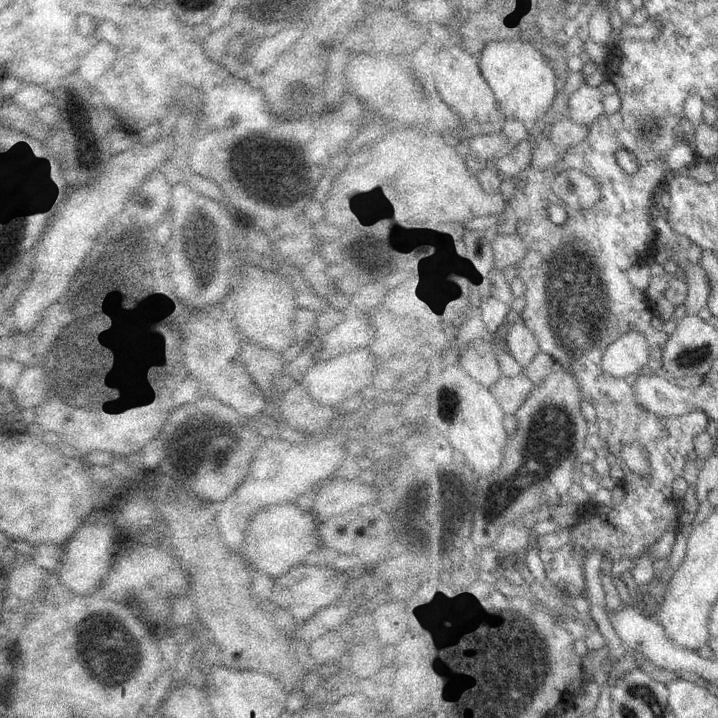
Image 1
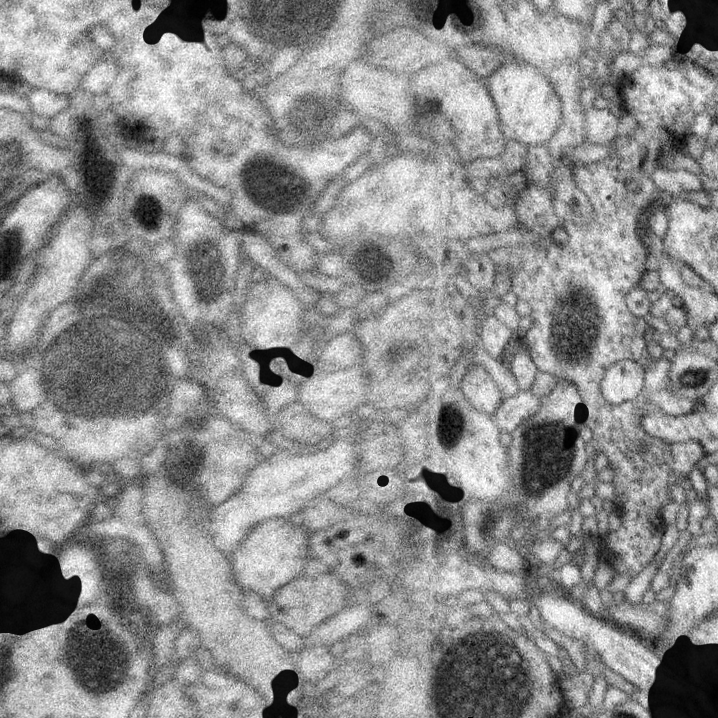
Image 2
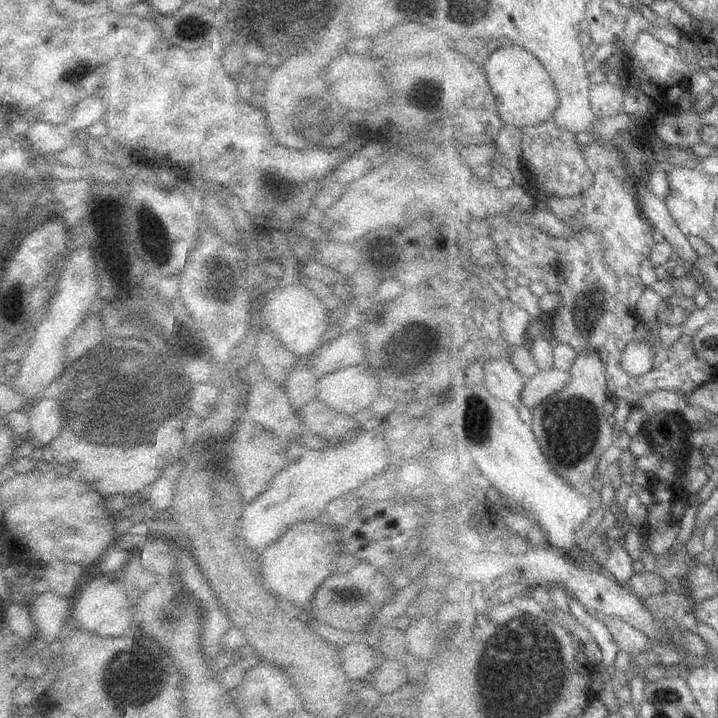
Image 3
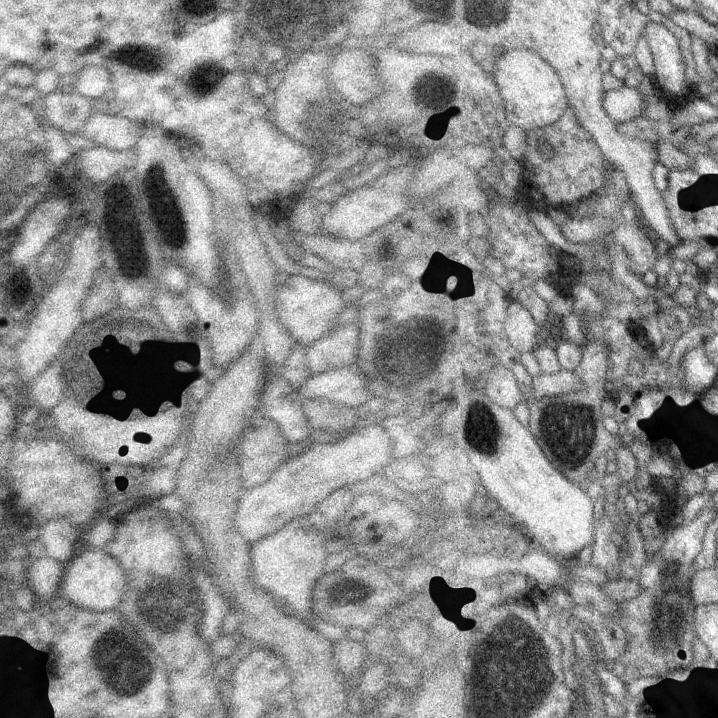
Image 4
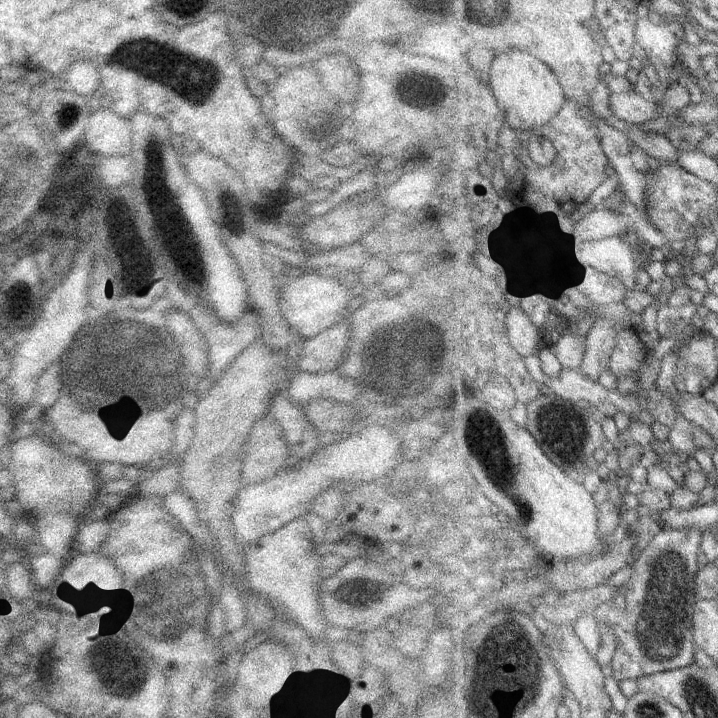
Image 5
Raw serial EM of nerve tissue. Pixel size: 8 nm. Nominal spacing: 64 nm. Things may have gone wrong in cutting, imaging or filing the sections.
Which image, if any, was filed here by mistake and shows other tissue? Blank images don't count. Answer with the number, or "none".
none

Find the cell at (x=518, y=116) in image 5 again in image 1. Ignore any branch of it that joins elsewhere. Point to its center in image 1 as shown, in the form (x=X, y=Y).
(x=526, y=82)

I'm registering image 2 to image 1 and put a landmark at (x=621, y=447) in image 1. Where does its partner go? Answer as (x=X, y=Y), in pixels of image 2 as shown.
(x=618, y=472)

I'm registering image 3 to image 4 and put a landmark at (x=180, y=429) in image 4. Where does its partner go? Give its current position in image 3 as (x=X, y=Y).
(x=179, y=441)

